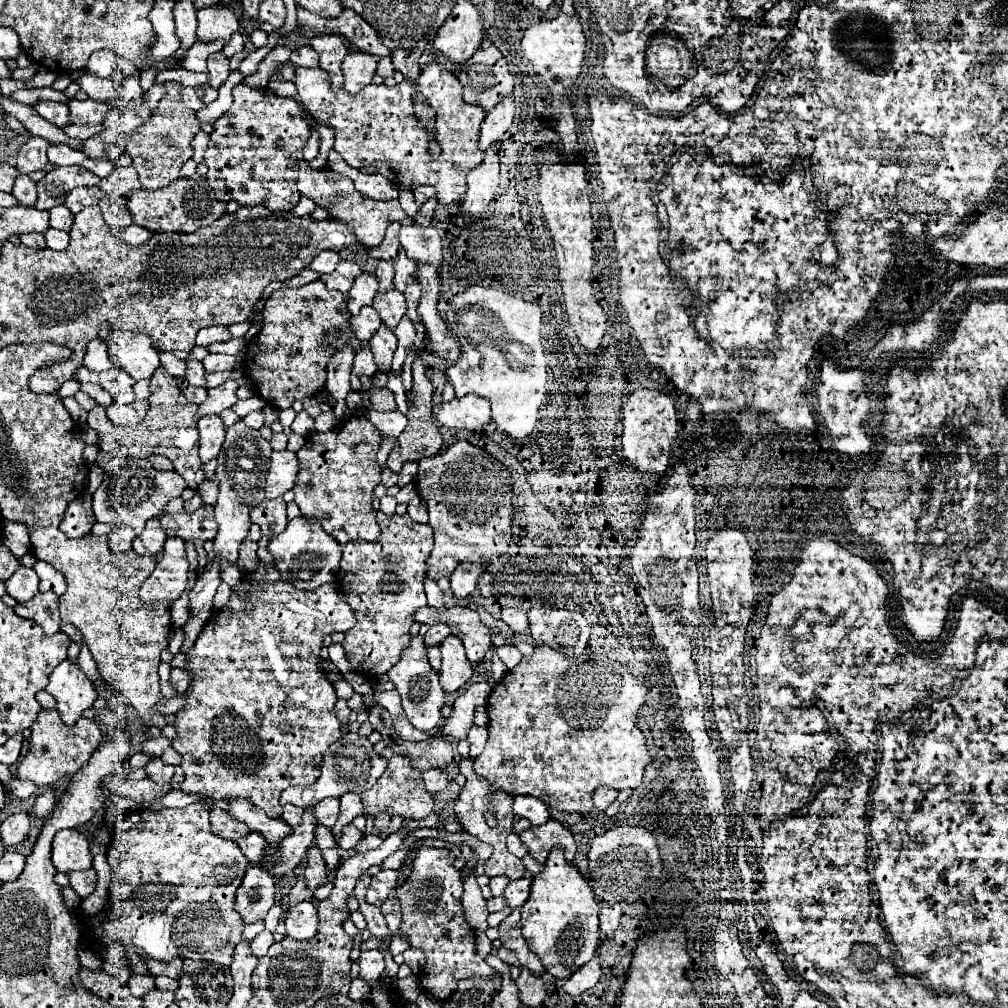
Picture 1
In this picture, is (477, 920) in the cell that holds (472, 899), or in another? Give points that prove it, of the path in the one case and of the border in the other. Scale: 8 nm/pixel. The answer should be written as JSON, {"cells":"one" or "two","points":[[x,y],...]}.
{"cells":"one","points":[[475,910]]}

